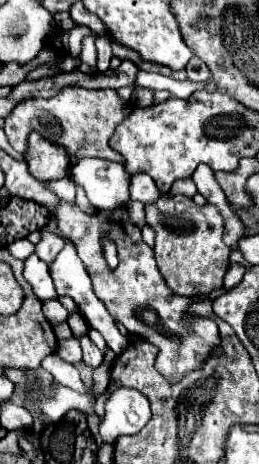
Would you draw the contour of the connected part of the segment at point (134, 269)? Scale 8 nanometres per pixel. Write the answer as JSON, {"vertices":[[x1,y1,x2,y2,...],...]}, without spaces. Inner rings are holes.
{"vertices":[[66,203,62,205,62,211,58,211,56,221,60,233,78,247,78,255,92,277,94,291,104,301,108,313,130,333,136,333,158,347,160,353,156,357,156,369,170,381,178,381,182,373,198,369,210,349,220,343,218,327,212,319,196,319,190,329,182,325,182,317,192,305,192,299,178,297,166,289,154,261,154,251,142,241,140,227,130,219,128,209,116,207,114,211,84,213,74,203],[102,237,110,237,118,249,120,263,116,269,110,269,102,255]]}

